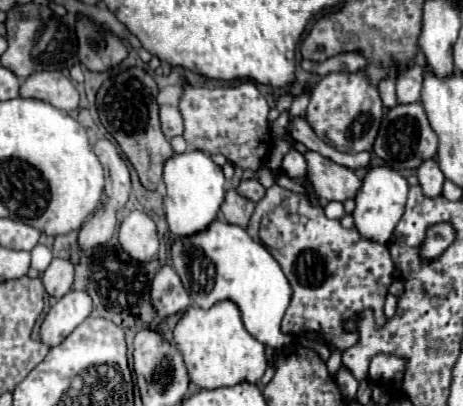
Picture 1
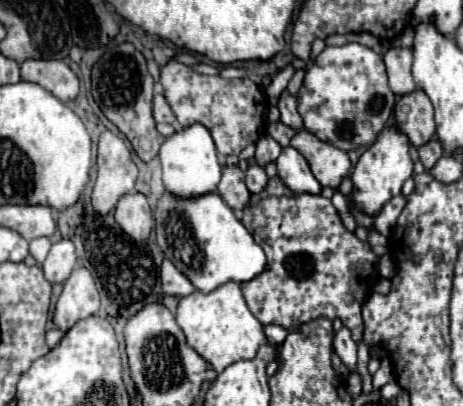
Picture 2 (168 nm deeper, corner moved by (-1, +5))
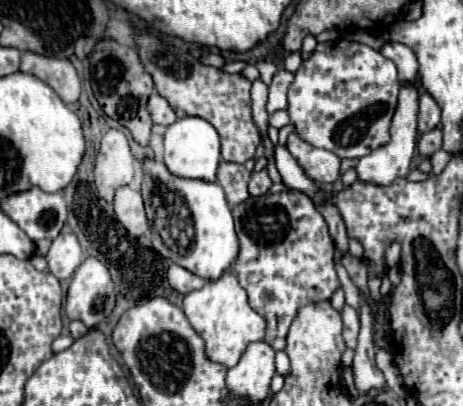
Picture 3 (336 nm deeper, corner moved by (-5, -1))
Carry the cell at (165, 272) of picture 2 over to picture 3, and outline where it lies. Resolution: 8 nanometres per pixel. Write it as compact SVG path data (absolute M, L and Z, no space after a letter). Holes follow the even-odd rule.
M172 263L170 269L168 269L168 281L170 281L172 289L176 289L178 293L184 293L184 295L194 291L194 289L200 289L206 283L202 277L190 273L188 269L184 269L176 263Z

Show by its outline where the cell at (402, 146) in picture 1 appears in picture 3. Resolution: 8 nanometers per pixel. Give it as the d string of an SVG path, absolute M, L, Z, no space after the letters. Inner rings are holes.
M422 93L420 95L420 111L418 111L418 131L426 133L430 129L434 129L440 123L440 107L438 103L432 99L430 93Z

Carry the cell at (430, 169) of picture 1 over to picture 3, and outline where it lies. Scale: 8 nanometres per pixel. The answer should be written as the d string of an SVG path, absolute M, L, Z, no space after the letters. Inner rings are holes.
M434 127L428 133L422 133L418 139L418 151L424 157L430 157L434 151L438 151L442 147L442 131L438 127Z

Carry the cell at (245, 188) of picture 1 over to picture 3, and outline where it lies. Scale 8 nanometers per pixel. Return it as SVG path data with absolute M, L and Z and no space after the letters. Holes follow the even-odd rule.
M262 169L258 173L252 173L252 179L250 179L250 195L260 197L260 195L268 193L270 187L272 187L272 179L268 177L268 171L266 169Z

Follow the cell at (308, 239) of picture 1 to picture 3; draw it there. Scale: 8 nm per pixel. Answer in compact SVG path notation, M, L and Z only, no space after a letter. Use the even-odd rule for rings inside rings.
M282 189L248 197L232 207L240 251L232 271L246 289L252 309L266 319L266 337L274 349L284 349L286 333L298 307L330 299L340 287L334 269L334 241L312 199L300 191Z

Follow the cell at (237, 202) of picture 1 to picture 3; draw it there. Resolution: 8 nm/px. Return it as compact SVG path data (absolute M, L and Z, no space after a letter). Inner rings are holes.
M220 161L218 183L224 187L226 201L230 207L234 207L234 205L238 205L250 197L248 181L250 181L250 171L246 171L244 165Z

